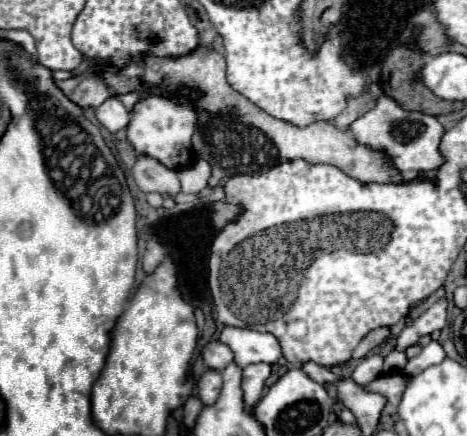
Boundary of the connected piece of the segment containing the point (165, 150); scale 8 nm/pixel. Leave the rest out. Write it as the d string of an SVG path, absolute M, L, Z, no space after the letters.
M192 88L188 94L174 92L168 96L150 92L146 98L138 100L136 106L130 110L130 122L126 128L126 140L132 144L136 156L152 156L170 170L192 166L198 160L192 148L192 136L198 128L196 100L200 100L202 96L204 94L200 90Z

